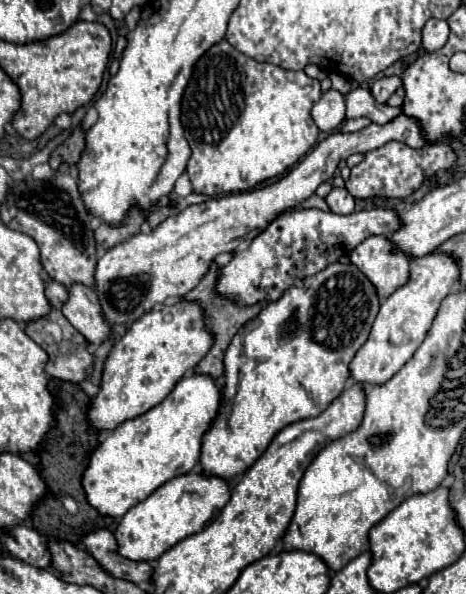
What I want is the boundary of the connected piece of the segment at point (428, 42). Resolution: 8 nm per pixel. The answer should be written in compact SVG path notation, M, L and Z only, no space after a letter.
M429 19L423 27L423 47L425 51L437 51L447 43L449 25L441 19Z

